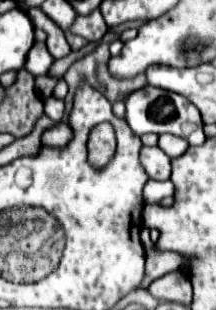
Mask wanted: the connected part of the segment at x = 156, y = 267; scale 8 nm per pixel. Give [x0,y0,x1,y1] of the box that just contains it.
[139,227,191,288]

